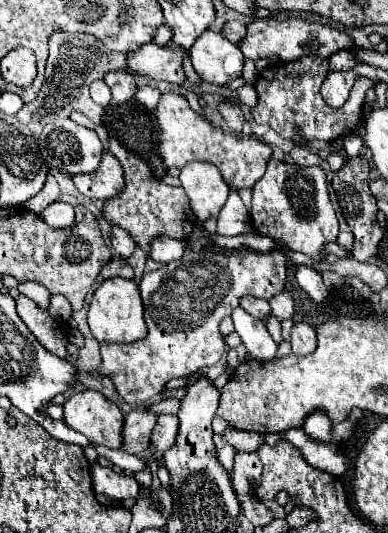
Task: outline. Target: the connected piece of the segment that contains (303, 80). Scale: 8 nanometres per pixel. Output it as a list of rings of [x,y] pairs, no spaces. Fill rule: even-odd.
[[[307,55],[297,61],[263,69],[255,79],[255,91],[259,97],[257,105],[251,107],[251,115],[255,123],[271,125],[271,129],[277,131],[277,135],[283,139],[293,139],[295,129],[299,129],[307,143],[313,139],[335,141],[355,133],[363,121],[363,103],[365,103],[365,93],[371,87],[371,79],[359,75],[347,103],[341,109],[333,109],[323,101],[319,93],[319,87],[327,71],[329,71],[329,59],[315,55]]]

